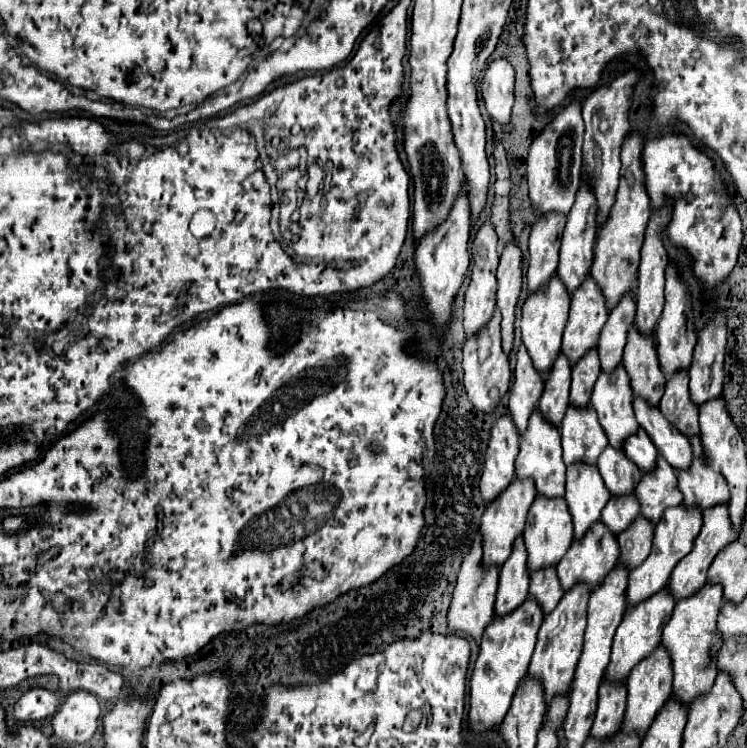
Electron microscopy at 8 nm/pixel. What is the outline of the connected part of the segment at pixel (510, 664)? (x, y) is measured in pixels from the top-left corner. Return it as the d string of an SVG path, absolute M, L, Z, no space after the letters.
M527 598L513 614L505 614L505 618L493 616L493 622L485 628L481 636L481 650L471 676L471 710L469 710L469 726L473 732L487 732L497 726L511 708L513 694L519 686L519 680L525 676L529 668L529 660L535 648L535 636L543 622L541 606Z

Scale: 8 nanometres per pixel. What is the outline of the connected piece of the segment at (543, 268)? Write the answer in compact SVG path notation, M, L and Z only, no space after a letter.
M545 214L533 224L529 238L527 286L535 292L555 274L559 264L559 246L565 228L565 214Z

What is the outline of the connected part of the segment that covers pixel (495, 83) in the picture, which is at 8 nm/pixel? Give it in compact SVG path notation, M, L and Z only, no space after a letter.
M497 58L489 62L483 80L481 94L491 118L499 124L507 124L513 108L513 86L515 86L515 70L507 62L507 58Z

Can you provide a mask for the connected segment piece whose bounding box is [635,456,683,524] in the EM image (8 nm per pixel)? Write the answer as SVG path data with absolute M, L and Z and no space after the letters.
M657 456L657 470L653 470L653 474L641 476L635 496L641 502L641 514L657 524L665 508L679 506L683 502L673 466L669 466L665 458Z

